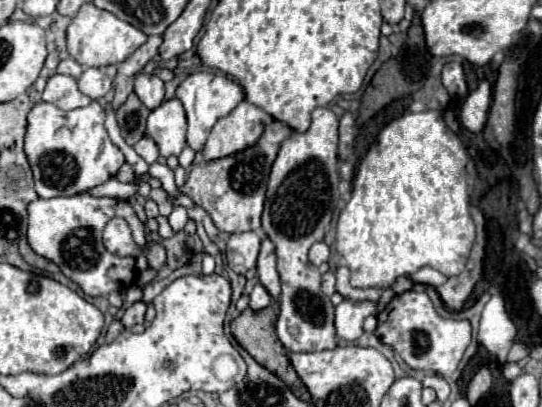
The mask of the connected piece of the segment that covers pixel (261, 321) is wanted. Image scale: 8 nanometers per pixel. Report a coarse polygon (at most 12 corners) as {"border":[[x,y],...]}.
{"border":[[278,307],[246,309],[232,335],[288,387],[298,375],[276,337]]}

